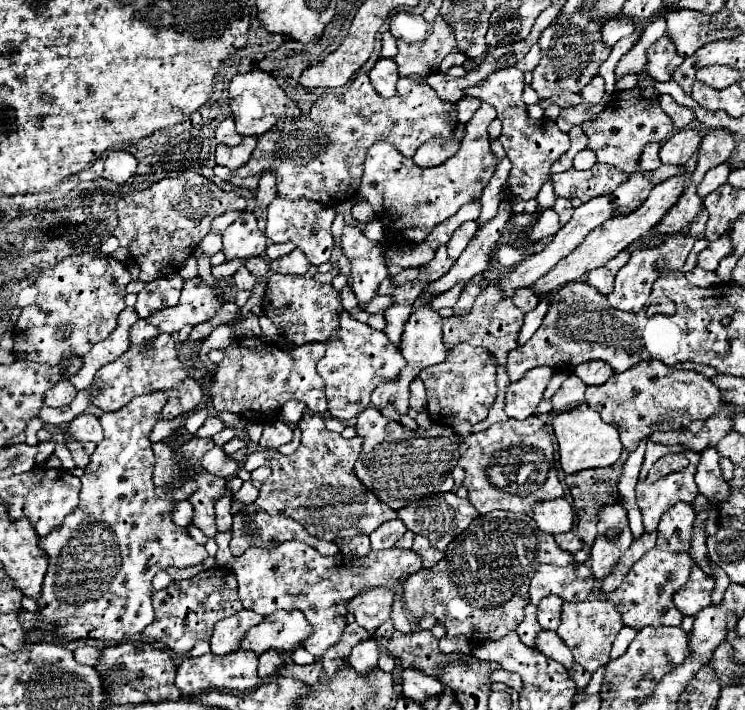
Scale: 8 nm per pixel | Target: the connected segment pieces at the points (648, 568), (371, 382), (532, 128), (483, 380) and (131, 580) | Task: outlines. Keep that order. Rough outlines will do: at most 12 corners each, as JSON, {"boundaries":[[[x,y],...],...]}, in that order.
{"boundaries":[[[675,504],[655,548],[607,596],[625,626],[679,627],[693,512]],[[339,312],[317,362],[329,412],[349,420],[399,378],[401,352]],[[505,68],[469,88],[495,106],[513,168],[509,196],[537,198],[569,150],[551,118],[533,120],[523,72]],[[459,344],[423,368],[427,412],[465,437],[497,396],[495,358]],[[167,392],[99,418],[81,502],[39,546],[45,622],[125,642],[153,576],[209,556],[153,492]]]}

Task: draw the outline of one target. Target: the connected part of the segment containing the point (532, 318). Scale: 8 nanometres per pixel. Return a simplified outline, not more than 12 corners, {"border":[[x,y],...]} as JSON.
{"border":[[539,298],[537,308],[525,314],[519,344],[525,344],[539,328],[549,300]]}

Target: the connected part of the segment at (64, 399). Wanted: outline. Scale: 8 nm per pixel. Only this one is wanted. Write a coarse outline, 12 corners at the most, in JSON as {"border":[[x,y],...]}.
{"border":[[60,380],[45,393],[45,406],[67,406],[78,391]]}

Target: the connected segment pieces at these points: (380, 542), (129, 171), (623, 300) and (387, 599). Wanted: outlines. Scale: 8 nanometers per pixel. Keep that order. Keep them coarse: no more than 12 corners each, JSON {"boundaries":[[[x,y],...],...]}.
{"boundaries":[[[403,520],[381,524],[371,538],[375,550],[391,548],[407,532]],[[127,150],[107,156],[103,178],[123,184],[137,158]],[[675,232],[637,248],[615,276],[609,304],[639,312],[663,272],[681,272],[695,238]],[[371,588],[351,598],[347,610],[369,634],[389,618],[389,588]]]}

